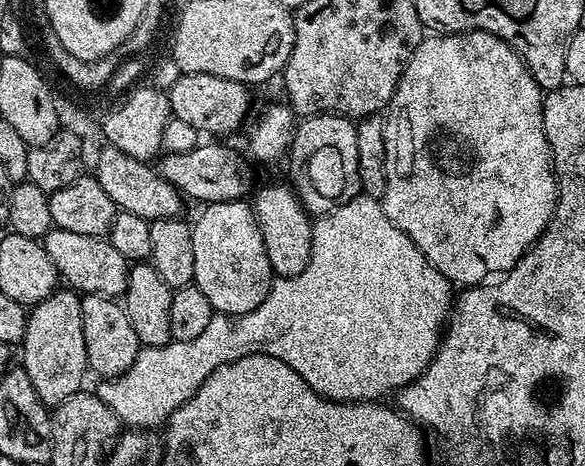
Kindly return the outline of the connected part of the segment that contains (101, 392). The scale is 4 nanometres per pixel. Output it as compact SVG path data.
M365 193L356 196L352 201L340 205L336 209L332 209L326 215L317 216L313 220L313 225L312 253L308 257L308 265L304 265L304 273L296 273L296 277L275 278L268 289L268 297L264 297L264 301L260 301L260 305L256 305L256 309L237 317L216 313L212 317L212 321L208 321L204 333L199 333L193 341L171 341L165 343L163 347L142 347L136 361L132 361L132 365L123 375L106 377L99 382L102 384L96 387L96 393L100 397L100 401L104 401L104 405L108 405L108 409L112 409L112 413L116 413L119 424L130 429L161 428L171 413L180 409L180 405L187 403L196 393L196 389L200 389L200 385L204 385L204 381L208 381L212 372L220 369L220 365L228 365L240 357L248 357L249 355L271 355L284 361L284 365L292 365L292 369L296 369L296 373L300 373L300 377L304 377L304 381L311 389L336 403L365 403L381 400L386 397L382 395L388 394L389 391L391 393L401 391L403 387L407 387L409 383L418 379L420 373L424 373L424 369L438 351L439 342L444 335L443 328L450 318L452 304L456 298L455 292L450 292L452 290L450 280L444 278L426 260L424 253L420 253L418 246L387 217L381 202L370 198Z

